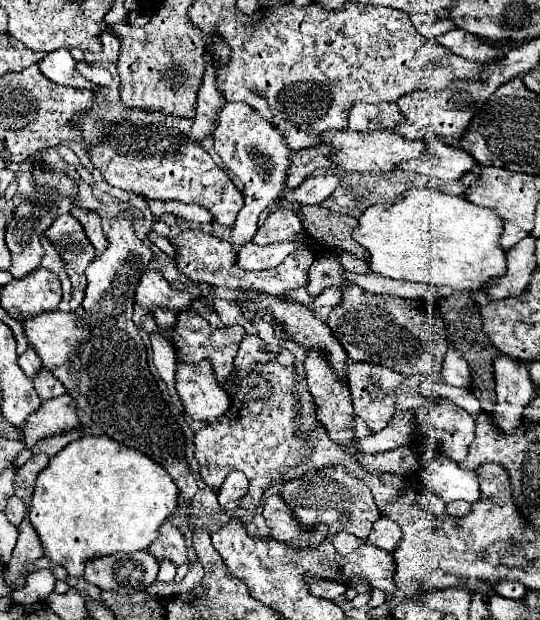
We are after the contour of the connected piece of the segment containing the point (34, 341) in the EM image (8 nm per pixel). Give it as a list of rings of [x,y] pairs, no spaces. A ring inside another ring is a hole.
[[[124,216],[114,218],[106,234],[108,248],[86,268],[86,296],[74,312],[42,312],[22,320],[28,346],[40,356],[42,366],[52,372],[78,402],[90,420],[110,438],[136,448],[166,468],[180,490],[180,502],[188,502],[198,486],[184,456],[184,438],[162,392],[146,364],[146,346],[132,322],[134,288],[152,260],[152,250],[134,232]]]

